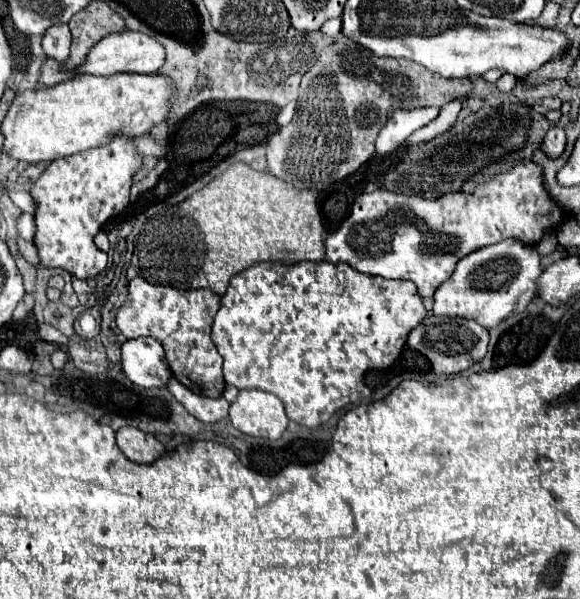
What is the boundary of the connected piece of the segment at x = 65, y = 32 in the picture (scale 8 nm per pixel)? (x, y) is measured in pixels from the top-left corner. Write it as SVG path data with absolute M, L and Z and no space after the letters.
M55 25L45 31L41 47L47 59L53 61L67 61L69 59L69 45L71 45L71 33L67 25Z

